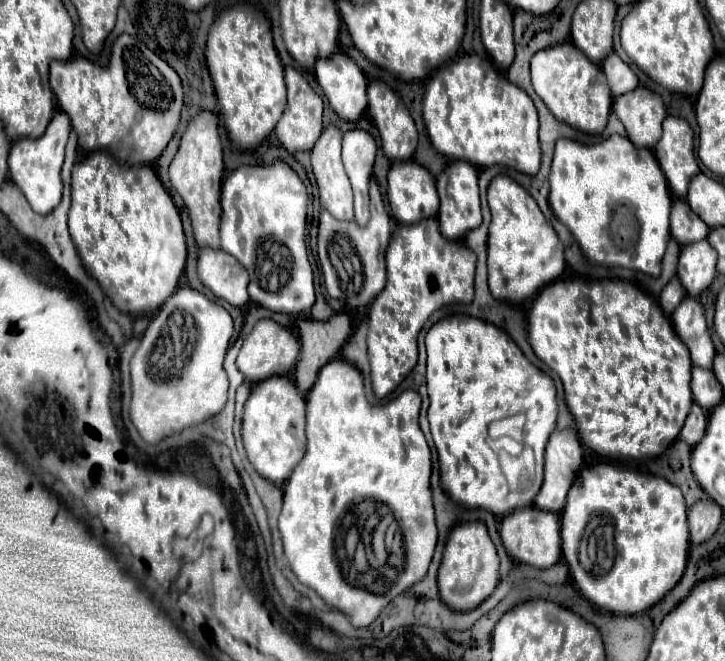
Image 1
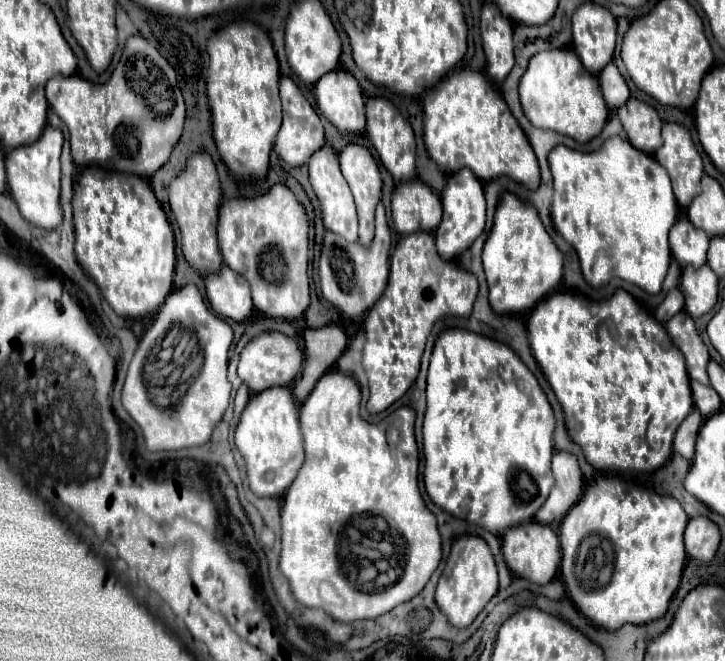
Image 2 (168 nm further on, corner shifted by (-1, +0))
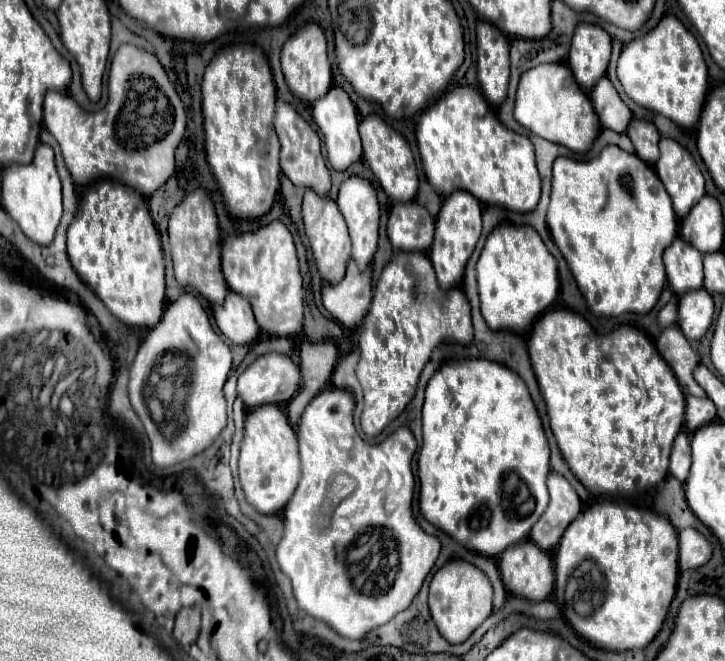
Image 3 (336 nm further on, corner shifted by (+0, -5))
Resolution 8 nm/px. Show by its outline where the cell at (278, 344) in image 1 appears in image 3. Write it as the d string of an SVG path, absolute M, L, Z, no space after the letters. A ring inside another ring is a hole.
M271 352L265 356L259 356L237 380L237 394L243 400L243 404L247 408L257 408L263 404L277 404L283 406L285 402L289 402L293 398L293 394L299 388L299 380L301 380L301 372L297 368L297 364L283 354Z

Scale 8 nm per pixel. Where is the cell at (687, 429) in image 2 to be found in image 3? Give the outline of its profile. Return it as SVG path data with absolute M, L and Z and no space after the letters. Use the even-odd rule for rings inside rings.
M681 432L675 438L673 452L671 452L671 462L669 462L669 474L675 476L681 484L685 484L691 468L691 450L689 450L689 438L685 432Z

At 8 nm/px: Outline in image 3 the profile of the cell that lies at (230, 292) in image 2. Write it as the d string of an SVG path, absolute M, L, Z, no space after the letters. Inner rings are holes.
M229 292L223 306L215 306L215 322L223 336L233 344L251 344L259 336L259 326L245 298Z

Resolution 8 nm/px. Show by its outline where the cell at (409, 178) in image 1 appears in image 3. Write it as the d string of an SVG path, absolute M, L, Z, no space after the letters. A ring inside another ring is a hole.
M417 202L395 204L389 214L387 234L395 250L423 250L427 252L433 242L435 220L427 208Z

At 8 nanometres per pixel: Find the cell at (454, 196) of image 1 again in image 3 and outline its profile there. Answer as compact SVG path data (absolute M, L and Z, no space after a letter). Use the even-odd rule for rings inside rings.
M457 190L453 192L445 202L443 208L437 216L437 226L435 226L435 240L433 246L429 250L429 260L437 272L437 280L441 290L451 290L455 286L461 284L463 274L465 274L465 264L469 260L469 256L475 250L475 244L479 240L481 234L481 204L477 202L477 198L473 198L469 192Z

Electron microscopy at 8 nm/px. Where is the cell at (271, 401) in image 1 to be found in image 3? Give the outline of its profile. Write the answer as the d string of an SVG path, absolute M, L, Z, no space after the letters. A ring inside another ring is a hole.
M259 406L247 412L245 438L239 454L239 482L245 500L261 514L279 514L293 496L301 478L295 432L279 406Z

